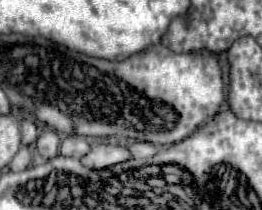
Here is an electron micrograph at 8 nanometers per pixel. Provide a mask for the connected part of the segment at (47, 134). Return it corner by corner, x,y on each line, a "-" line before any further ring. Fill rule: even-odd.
44,128
38,136
38,154
44,158
44,160
50,160
58,154
58,146
60,146
60,138
58,138
58,132
52,130
52,128

